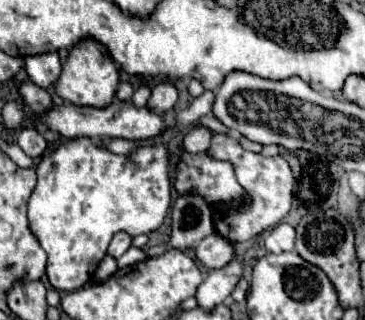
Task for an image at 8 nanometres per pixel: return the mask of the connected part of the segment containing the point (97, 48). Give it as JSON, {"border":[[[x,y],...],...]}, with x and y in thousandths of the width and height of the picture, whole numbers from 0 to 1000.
{"border":[[[225,122],[192,159],[170,203],[170,228],[153,253],[153,291],[192,322],[241,334],[290,334],[307,322],[323,278],[323,216],[301,178],[301,159],[263,122]]]}

